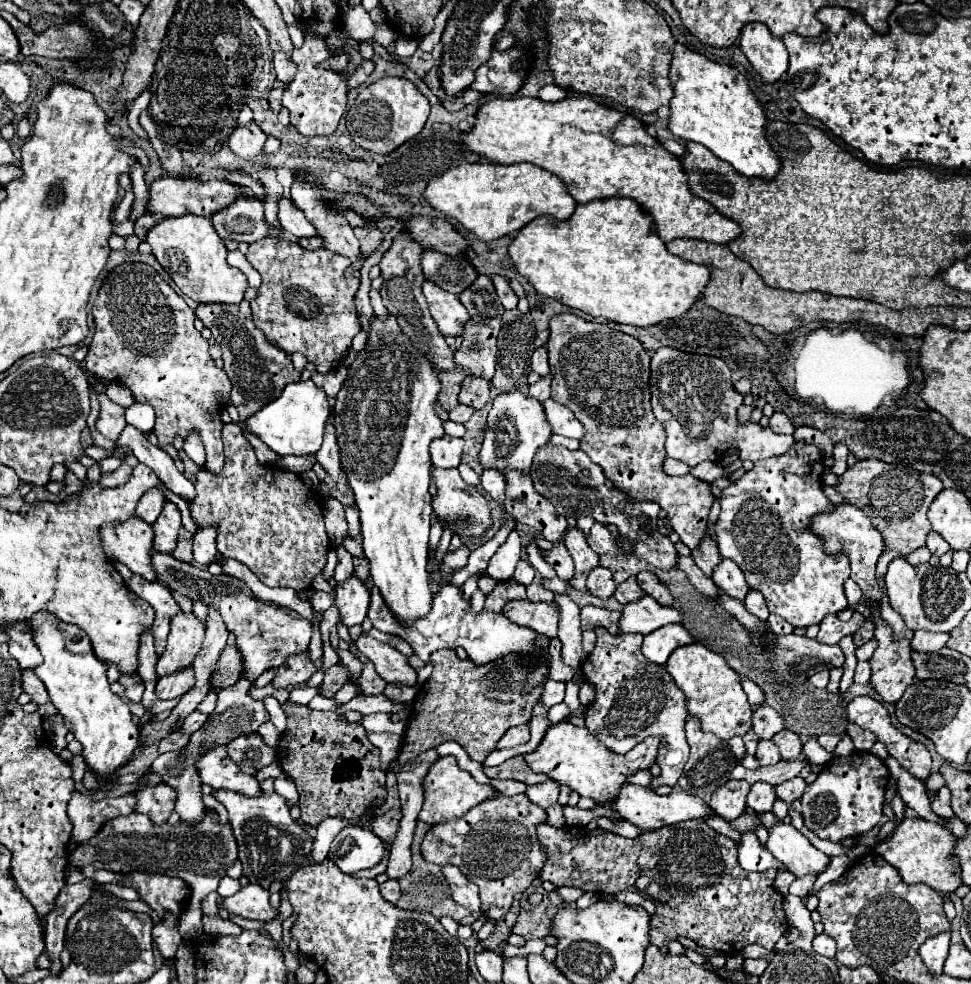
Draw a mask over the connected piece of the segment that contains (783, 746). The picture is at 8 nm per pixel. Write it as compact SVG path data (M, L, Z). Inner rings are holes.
M780 731L778 735L772 737L772 741L778 745L780 749L780 755L784 761L790 761L790 759L796 759L800 753L802 753L802 741L796 733L792 731Z

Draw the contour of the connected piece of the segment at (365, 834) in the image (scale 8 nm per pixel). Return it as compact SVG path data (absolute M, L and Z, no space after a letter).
M350 825L342 829L330 847L328 857L342 873L356 873L374 867L384 855L384 843L370 829Z

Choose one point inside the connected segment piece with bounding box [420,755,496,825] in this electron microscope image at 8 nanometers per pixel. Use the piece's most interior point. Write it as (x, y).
(449, 793)

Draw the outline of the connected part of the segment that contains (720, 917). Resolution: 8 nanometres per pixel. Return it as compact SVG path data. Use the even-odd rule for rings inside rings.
M690 819L690 821L682 821L682 823L676 823L674 827L660 827L660 829L654 829L654 831L642 831L636 839L626 839L622 835L616 835L616 833L610 833L610 831L604 831L604 829L588 829L588 827L564 827L564 829L554 829L550 827L548 823L538 823L536 825L536 831L538 831L538 843L546 855L546 863L540 871L540 879L542 881L550 881L554 885L566 885L566 887L578 887L582 889L584 893L586 891L592 891L592 893L620 893L620 891L636 891L634 889L634 881L642 875L648 875L650 879L654 879L658 885L662 885L668 893L670 893L670 901L668 903L660 903L660 901L654 901L656 903L656 913L652 915L652 921L650 921L650 943L664 949L668 947L670 941L680 941L680 939L690 939L694 941L696 945L700 947L706 947L706 949L716 949L716 951L722 951L726 955L736 955L740 953L746 945L752 945L752 943L758 943L762 947L768 947L768 949L774 949L776 941L786 933L788 929L788 921L783 909L784 896L774 889L774 877L776 877L776 869L768 869L768 871L762 871L762 873L750 873L750 871L742 871L742 867L738 867L738 859L736 859L736 843L730 839L730 837L724 837L724 835L718 835L718 833L712 833L710 837L704 835L704 821L702 819Z

